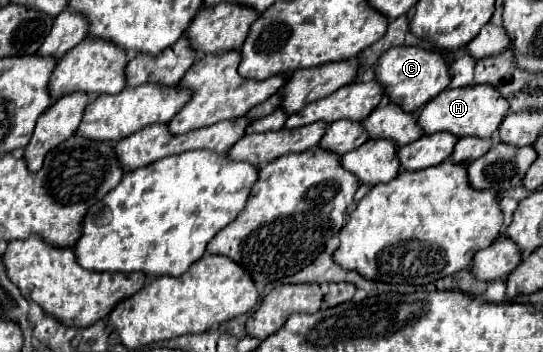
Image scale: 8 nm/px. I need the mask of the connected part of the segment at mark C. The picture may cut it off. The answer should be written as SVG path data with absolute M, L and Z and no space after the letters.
M396 46L386 50L376 64L376 80L384 84L386 96L400 104L406 112L418 112L428 100L450 86L450 64L438 50L424 50L418 46Z

